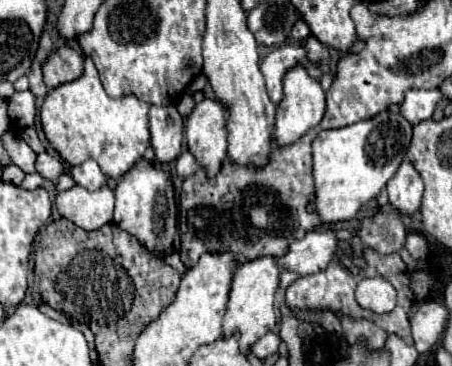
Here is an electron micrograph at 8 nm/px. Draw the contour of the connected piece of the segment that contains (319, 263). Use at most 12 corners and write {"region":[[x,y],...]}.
{"region":[[313,229],[291,243],[281,267],[299,275],[327,269],[339,247],[335,229]]}

